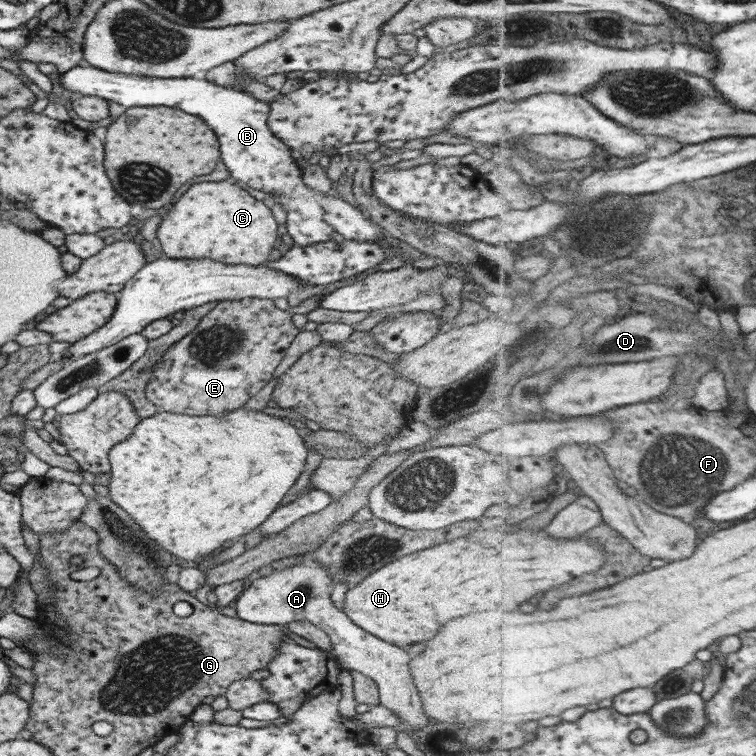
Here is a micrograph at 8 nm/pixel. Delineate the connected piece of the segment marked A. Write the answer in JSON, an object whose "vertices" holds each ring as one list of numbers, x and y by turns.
{"vertices":[[304,558,302,562,294,564,290,568,283,570,274,569,272,574,255,579,248,586,248,590,244,590,242,594,236,596,238,597,238,600,236,600,236,612,239,619,253,624,283,626,296,621,308,621,316,625,328,634,328,638,330,638,330,642,332,643,331,655,335,657,339,666,348,671,356,670,360,674,372,678,380,690,379,704,394,713,402,721,402,725,406,725,406,729,410,731,420,730,431,724,433,721,427,716,424,716,424,712,422,712,422,702,418,698,419,692,414,684,411,670,408,670,408,660,410,660,408,654,404,652,402,647,386,643,374,636,374,634,370,634,363,628,352,623,350,618,343,611,338,610,330,599,333,588,334,584,332,578,330,578,330,574,328,574,328,569,316,559]]}

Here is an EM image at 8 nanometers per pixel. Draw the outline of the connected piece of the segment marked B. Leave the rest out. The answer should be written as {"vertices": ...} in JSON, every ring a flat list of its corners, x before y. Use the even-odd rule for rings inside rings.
{"vertices":[[80,65,61,73,59,80,66,92,80,93,82,98,98,101,112,100,112,102,118,102,118,104,128,106,128,108,132,108,132,106,176,106,184,112,188,112,188,114,196,114,202,120,206,120,206,124,216,132,218,140,222,142,220,144,222,162,226,164,226,168,230,170,234,180,244,182,250,188,271,193,270,204,276,208,277,212,286,212,287,230,288,234,294,239,293,245,308,246,327,241,344,242,344,240,378,244,379,240,382,241,390,237,382,227,371,221,365,210,360,211,360,208,357,209,350,205,335,193,317,194,315,189,311,189,302,183,304,170,301,170,297,166,297,161,292,158,293,150,287,144,275,138,267,126,267,118,270,116,270,103,262,102,262,100,252,97,244,90,218,86,206,79,199,80,193,77,154,78,124,74,123,72,108,72,93,66]]}

